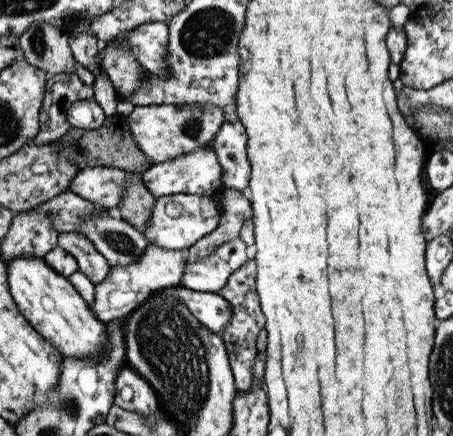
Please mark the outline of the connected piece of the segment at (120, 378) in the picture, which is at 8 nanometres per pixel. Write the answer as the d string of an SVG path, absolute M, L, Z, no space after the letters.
M128 365L122 367L116 377L114 403L142 416L153 416L159 408L158 396L151 384Z

